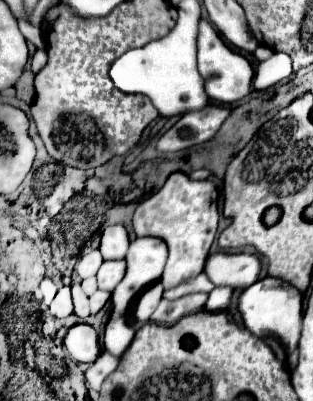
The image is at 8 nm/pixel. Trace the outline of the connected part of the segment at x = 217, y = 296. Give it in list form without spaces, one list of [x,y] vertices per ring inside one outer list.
[[[222,286],[222,288],[214,288],[208,296],[208,302],[206,302],[206,310],[208,312],[218,312],[218,310],[226,310],[230,304],[232,304],[232,294],[234,290],[228,288],[228,286]]]

